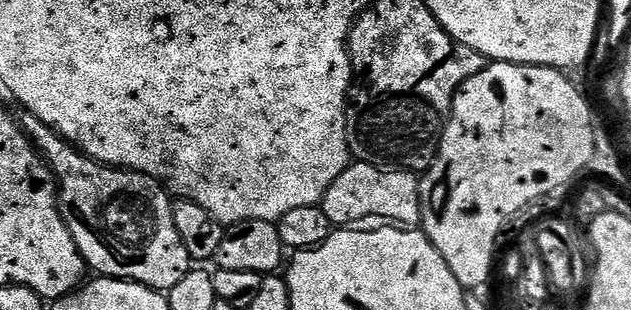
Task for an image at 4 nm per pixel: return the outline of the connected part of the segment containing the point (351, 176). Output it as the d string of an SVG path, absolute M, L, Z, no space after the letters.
M351 162L328 189L320 204L328 221L338 227L360 225L364 219L391 219L391 224L414 229L422 222L422 206L415 172L401 169L383 169L370 163Z

